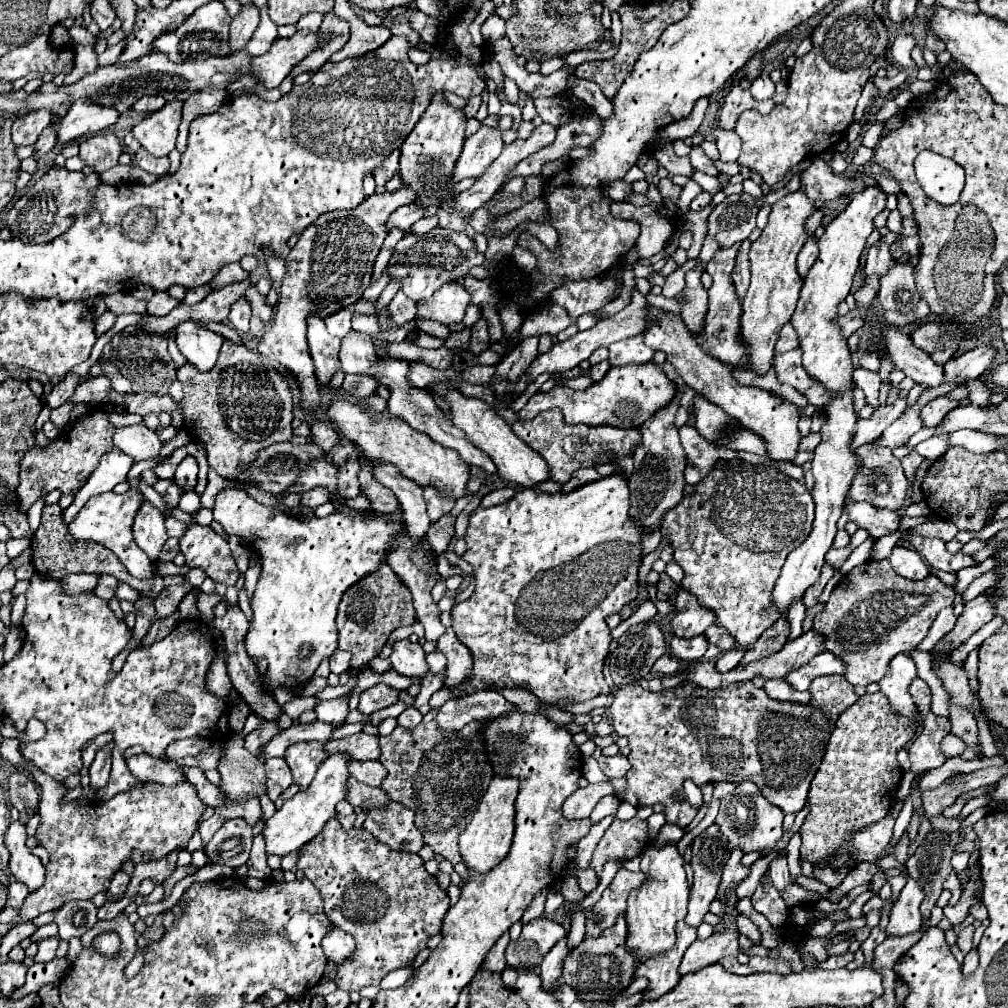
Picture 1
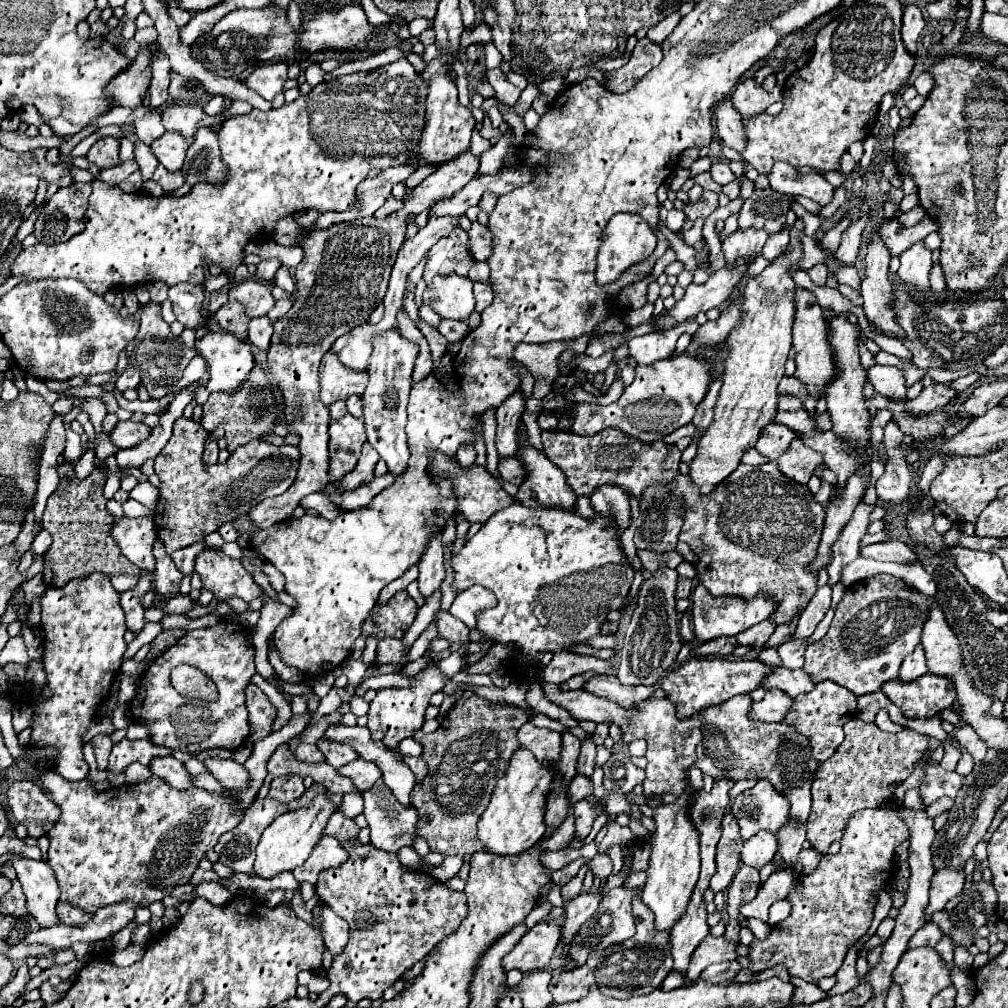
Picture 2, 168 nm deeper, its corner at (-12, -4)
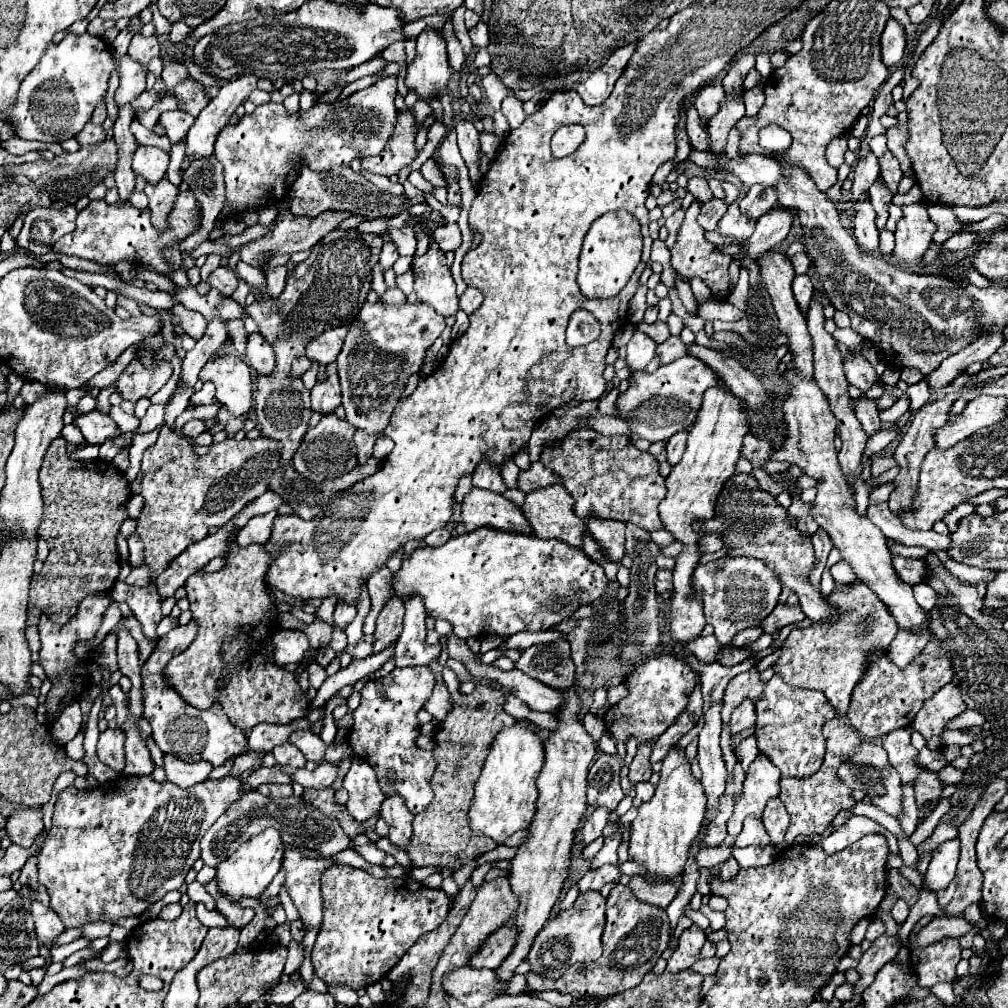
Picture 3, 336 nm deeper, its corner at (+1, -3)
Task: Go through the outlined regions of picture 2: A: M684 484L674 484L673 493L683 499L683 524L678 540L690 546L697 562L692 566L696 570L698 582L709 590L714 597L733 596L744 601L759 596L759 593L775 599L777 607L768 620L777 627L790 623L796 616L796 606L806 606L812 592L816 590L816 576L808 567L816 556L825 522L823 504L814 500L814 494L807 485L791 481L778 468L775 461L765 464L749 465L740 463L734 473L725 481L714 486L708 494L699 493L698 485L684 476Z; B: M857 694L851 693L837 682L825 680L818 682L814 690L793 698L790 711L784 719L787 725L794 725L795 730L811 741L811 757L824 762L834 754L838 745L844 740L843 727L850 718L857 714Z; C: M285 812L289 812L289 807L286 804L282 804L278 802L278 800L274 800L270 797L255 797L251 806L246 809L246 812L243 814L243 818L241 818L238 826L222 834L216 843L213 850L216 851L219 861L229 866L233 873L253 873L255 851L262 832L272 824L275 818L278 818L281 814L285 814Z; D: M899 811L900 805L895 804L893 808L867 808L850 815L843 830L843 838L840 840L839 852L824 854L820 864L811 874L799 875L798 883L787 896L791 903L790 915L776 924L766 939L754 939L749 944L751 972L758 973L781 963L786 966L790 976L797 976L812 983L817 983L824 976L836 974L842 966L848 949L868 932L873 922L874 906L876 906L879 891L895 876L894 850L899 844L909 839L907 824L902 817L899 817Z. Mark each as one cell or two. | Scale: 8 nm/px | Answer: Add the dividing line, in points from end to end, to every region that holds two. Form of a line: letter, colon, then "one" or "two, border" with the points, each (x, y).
A: one
B: one
C: one
D: one

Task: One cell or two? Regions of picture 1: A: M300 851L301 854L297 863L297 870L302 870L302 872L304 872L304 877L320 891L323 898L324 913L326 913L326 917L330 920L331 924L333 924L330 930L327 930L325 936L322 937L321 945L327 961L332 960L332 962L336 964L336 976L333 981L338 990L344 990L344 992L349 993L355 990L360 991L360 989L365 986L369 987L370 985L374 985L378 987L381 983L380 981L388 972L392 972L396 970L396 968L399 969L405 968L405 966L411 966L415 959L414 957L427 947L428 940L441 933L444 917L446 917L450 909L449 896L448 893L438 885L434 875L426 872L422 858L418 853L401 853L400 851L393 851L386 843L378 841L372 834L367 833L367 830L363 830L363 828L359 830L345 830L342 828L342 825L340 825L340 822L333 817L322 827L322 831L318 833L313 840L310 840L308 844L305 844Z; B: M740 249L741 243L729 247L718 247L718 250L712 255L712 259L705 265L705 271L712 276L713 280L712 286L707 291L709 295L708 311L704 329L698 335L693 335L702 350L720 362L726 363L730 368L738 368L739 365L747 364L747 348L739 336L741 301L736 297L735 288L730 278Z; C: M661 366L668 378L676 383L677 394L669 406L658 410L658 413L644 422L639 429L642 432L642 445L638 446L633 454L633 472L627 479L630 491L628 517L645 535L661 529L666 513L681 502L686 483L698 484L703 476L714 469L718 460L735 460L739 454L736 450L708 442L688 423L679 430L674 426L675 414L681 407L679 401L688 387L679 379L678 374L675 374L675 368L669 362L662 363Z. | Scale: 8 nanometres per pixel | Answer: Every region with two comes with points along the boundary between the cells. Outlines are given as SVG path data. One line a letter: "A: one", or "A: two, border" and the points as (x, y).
A: two, border (333, 926), (337, 925), (345, 930), (354, 940), (354, 951), (336, 965)
B: one
C: two, border (679, 430), (679, 440), (685, 452), (687, 463), (684, 469), (684, 479), (687, 482)

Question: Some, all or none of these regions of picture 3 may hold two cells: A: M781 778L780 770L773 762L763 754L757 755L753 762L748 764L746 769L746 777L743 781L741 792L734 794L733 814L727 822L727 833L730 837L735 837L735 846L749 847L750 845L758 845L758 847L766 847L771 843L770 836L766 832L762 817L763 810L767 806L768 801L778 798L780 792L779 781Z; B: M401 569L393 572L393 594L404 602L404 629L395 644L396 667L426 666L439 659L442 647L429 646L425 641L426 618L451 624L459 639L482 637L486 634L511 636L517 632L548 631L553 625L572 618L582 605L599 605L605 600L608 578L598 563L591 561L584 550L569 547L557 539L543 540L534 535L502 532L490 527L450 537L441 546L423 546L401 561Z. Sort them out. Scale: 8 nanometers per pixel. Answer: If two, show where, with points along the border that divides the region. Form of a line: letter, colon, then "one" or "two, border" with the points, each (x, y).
A: two, border (759, 818), (749, 815), (742, 822), (741, 830), (736, 837)
B: two, border (404, 602), (410, 597), (416, 596), (422, 602), (426, 617)

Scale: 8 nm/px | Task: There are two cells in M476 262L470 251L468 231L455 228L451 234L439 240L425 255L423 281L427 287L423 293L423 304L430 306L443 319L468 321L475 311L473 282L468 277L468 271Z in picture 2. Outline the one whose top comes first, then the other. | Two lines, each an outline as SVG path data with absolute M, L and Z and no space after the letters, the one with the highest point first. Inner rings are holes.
M455 228L451 234L434 244L425 255L423 281L430 286L438 276L456 273L468 277L468 271L476 262L470 251L468 231Z
M456 273L438 276L424 290L423 304L443 319L468 321L475 311L473 282Z

